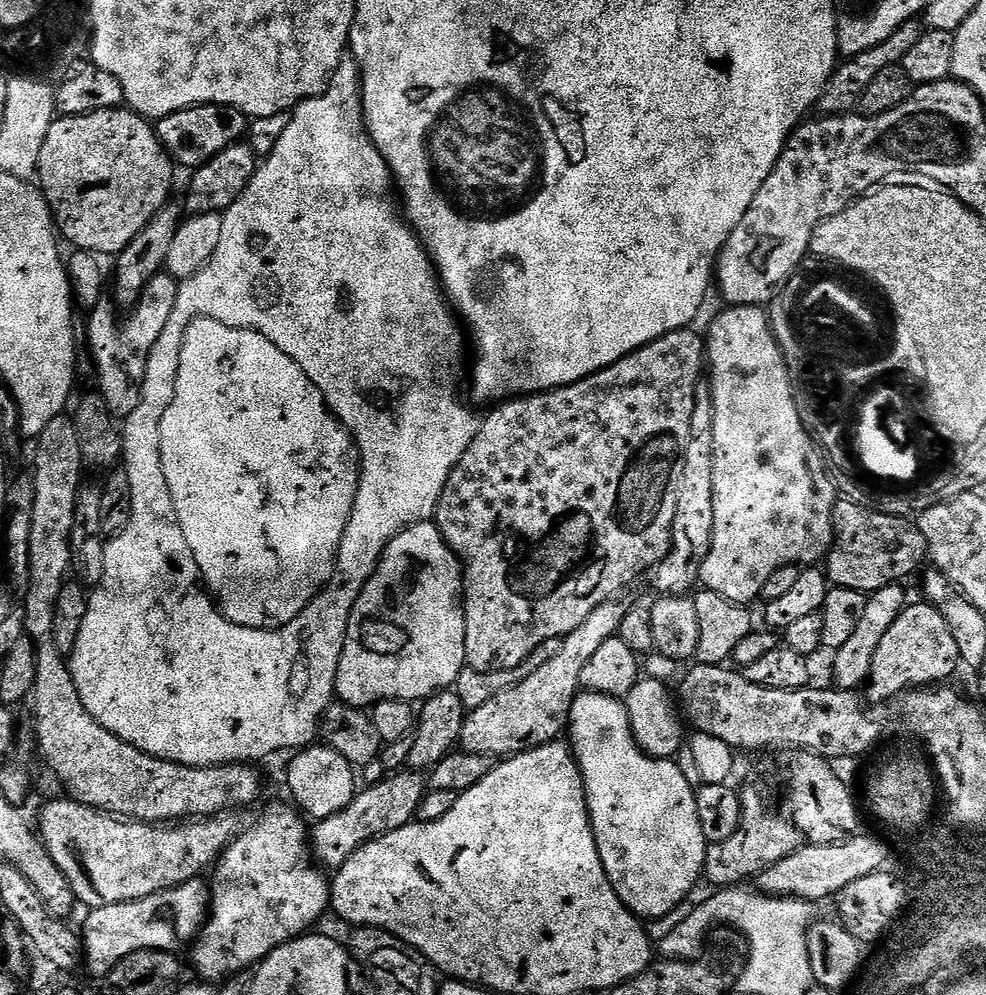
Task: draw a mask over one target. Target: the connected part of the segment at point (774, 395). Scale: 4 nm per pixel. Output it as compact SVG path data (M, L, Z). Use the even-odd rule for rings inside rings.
M728 306L725 309L725 312L713 322L712 329L706 332L706 368L709 373L712 371L710 383L714 402L714 530L710 542L710 554L706 554L704 559L699 583L707 591L722 594L722 598L730 602L748 606L755 596L759 597L763 593L766 582L770 582L770 574L774 574L774 570L796 565L812 566L827 557L834 535L832 511L836 509L838 489L826 467L825 457L821 455L812 437L804 429L804 423L798 414L796 394L792 391L792 379L782 350L768 323L767 311L760 306Z

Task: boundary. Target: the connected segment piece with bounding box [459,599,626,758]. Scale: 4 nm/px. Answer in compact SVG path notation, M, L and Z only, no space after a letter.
M615 599L599 604L579 628L559 641L556 653L544 660L529 676L521 675L515 684L496 692L490 702L471 709L464 717L459 747L465 752L480 752L493 758L507 758L518 752L527 752L539 744L550 744L568 726L568 711L581 691L582 670L590 657L610 637L620 631L626 611L625 605Z

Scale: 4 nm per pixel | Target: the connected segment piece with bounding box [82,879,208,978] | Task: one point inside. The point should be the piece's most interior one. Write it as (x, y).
(165, 920)

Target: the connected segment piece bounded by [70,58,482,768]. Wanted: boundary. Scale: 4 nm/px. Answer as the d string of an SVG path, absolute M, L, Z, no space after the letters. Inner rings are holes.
M355 59L341 60L332 74L332 81L328 83L328 91L320 96L311 96L309 100L296 105L287 120L288 125L281 130L280 137L277 138L276 145L268 156L268 161L265 164L263 161L257 167L254 178L246 186L242 198L238 198L238 202L234 202L222 213L224 221L218 250L214 250L211 260L203 268L198 269L193 276L180 284L174 310L170 310L170 319L167 320L162 335L158 337L158 342L154 342L154 350L150 350L150 358L146 362L146 378L142 382L142 398L122 424L124 442L122 468L128 474L132 491L130 522L104 545L104 573L99 584L91 589L86 618L82 618L82 630L78 630L76 645L70 657L74 686L78 686L82 706L90 710L92 717L102 727L146 754L175 764L188 764L191 768L208 768L211 764L260 762L256 760L270 755L271 752L284 752L287 748L303 750L317 739L320 718L334 700L336 671L344 649L348 619L353 606L358 602L362 590L368 585L368 580L375 574L376 567L380 564L380 555L384 553L388 543L411 524L428 522L435 517L442 490L454 466L462 458L462 454L466 454L470 442L474 442L482 423L481 417L479 415L476 417L475 410L467 408L463 398L460 397L460 375L463 372L465 375L466 372L465 333L462 331L461 321L440 283L438 269L432 263L427 248L416 237L411 224L402 219L402 212L394 195L392 171L388 169L384 155L372 141L372 136L368 132L368 123L364 120L364 94L360 87L360 67L357 66ZM201 316L223 324L253 328L266 338L270 338L286 354L290 354L290 358L294 358L294 362L302 366L310 382L318 386L333 416L352 433L360 457L360 481L356 491L356 501L340 543L340 552L336 555L336 573L332 575L330 582L324 585L324 591L319 592L312 599L306 610L302 610L302 614L298 614L298 618L283 624L280 628L247 628L231 624L224 617L202 583L200 567L186 542L186 534L182 534L182 526L178 522L178 514L170 498L170 486L166 486L166 474L162 474L160 419L164 417L166 410L170 410L170 402L174 402L174 386L178 378L178 362L182 358L184 335L192 325L192 321L199 320Z

